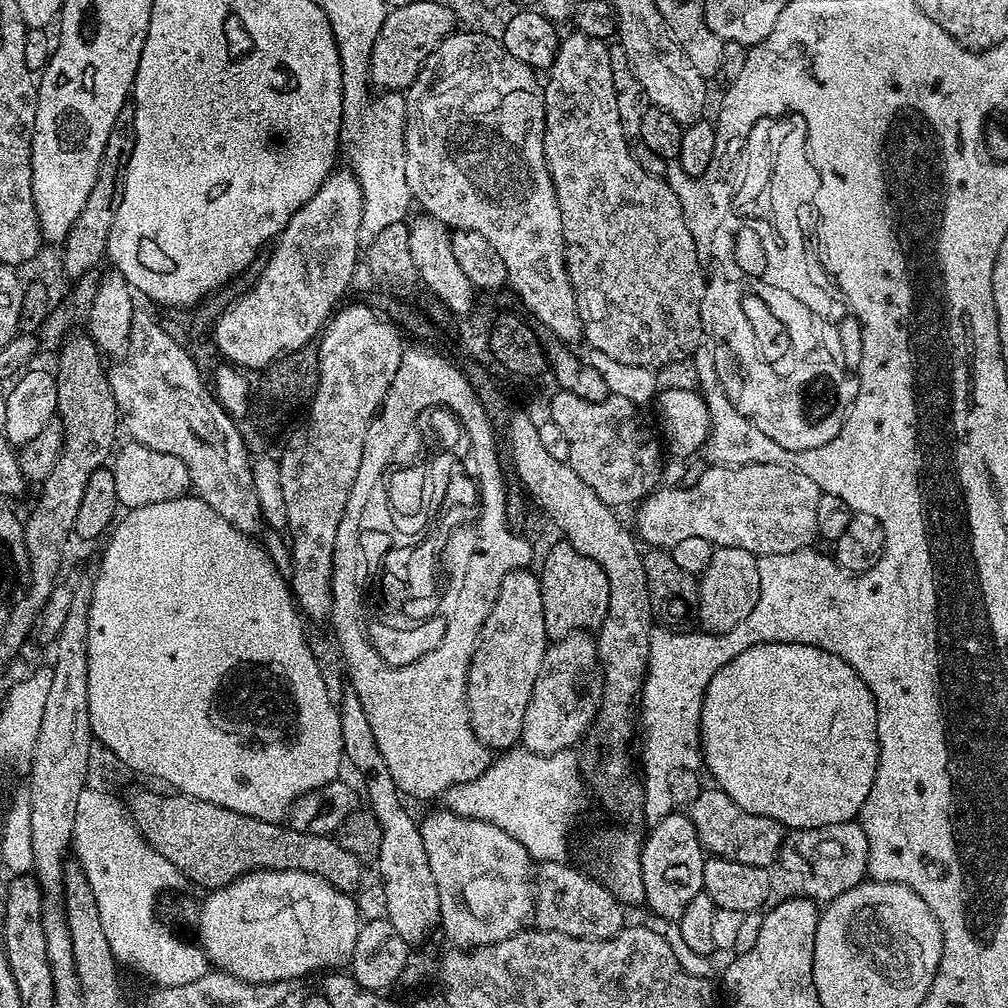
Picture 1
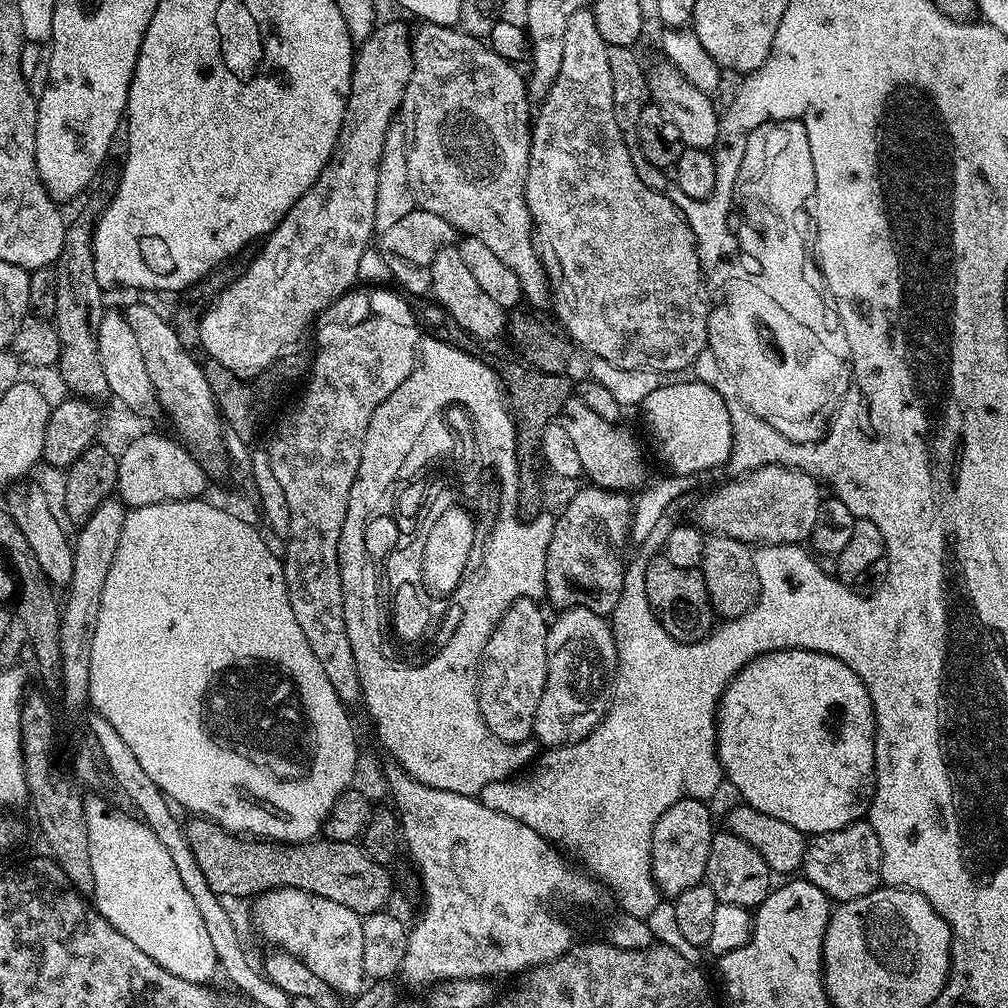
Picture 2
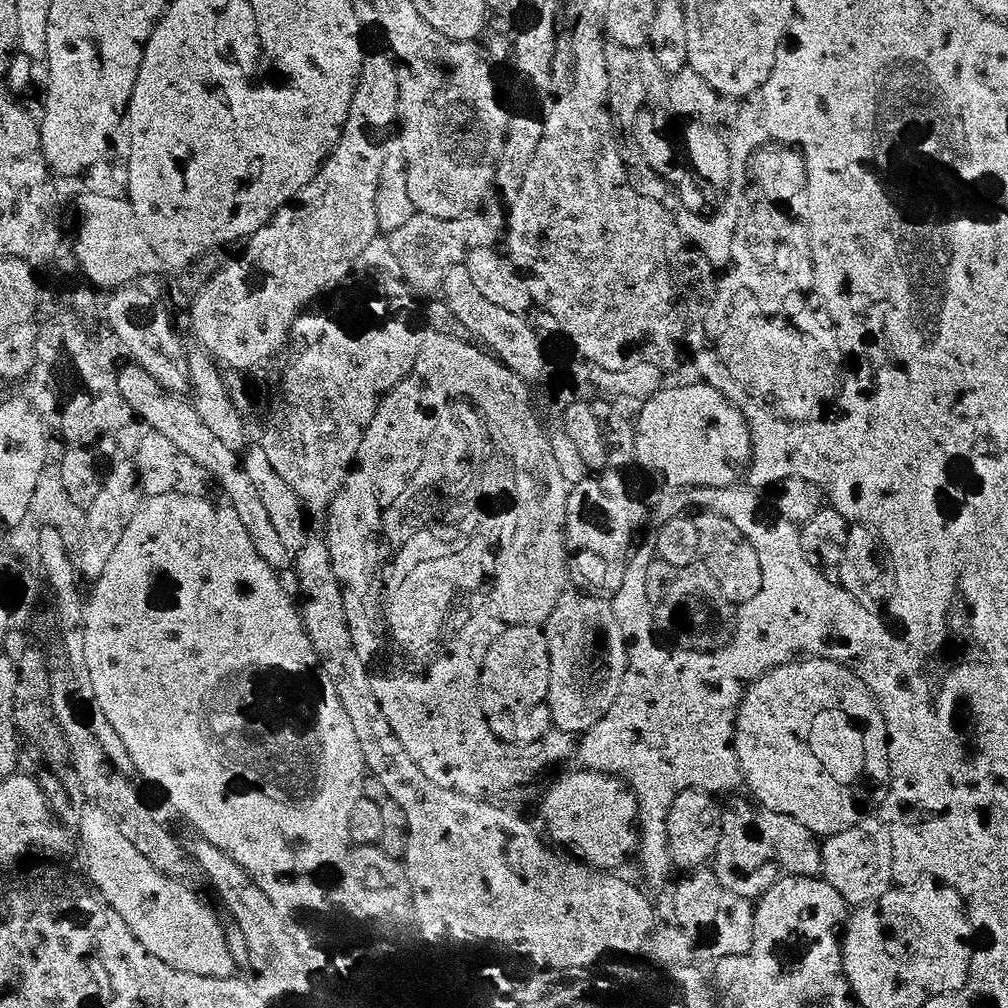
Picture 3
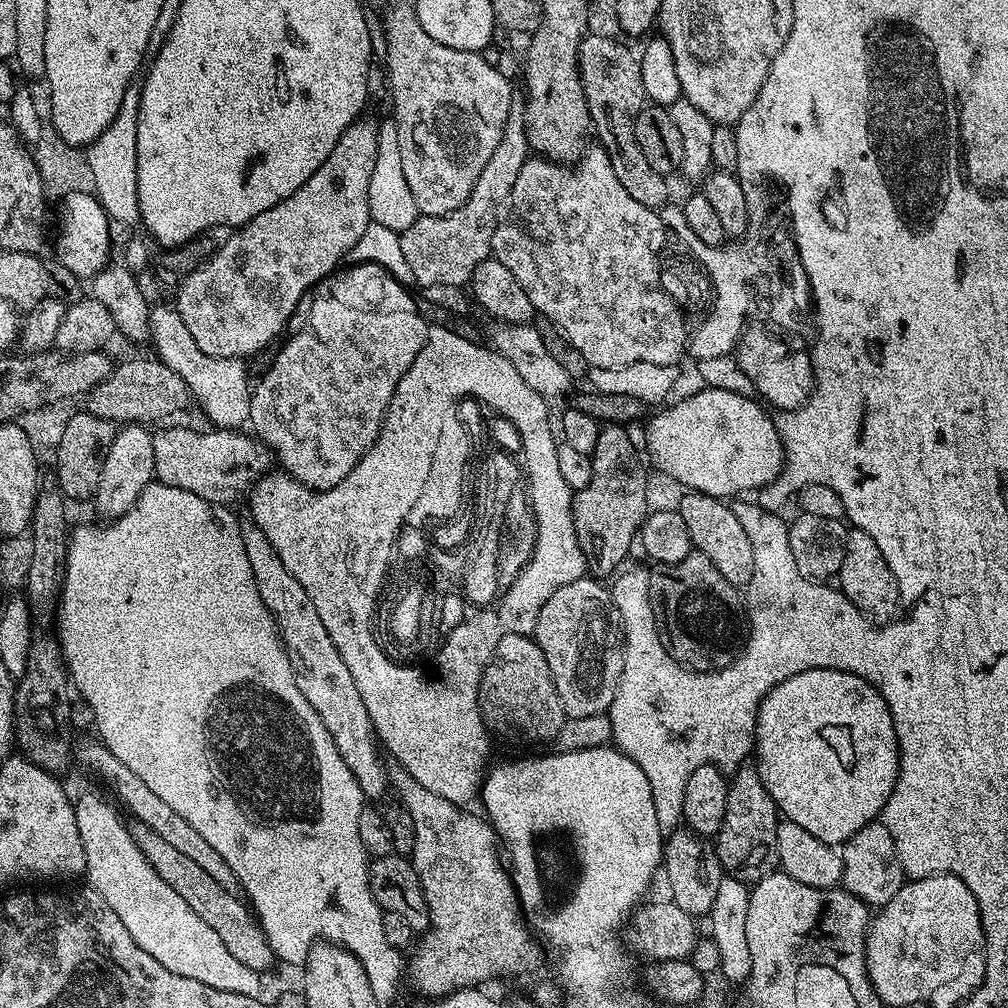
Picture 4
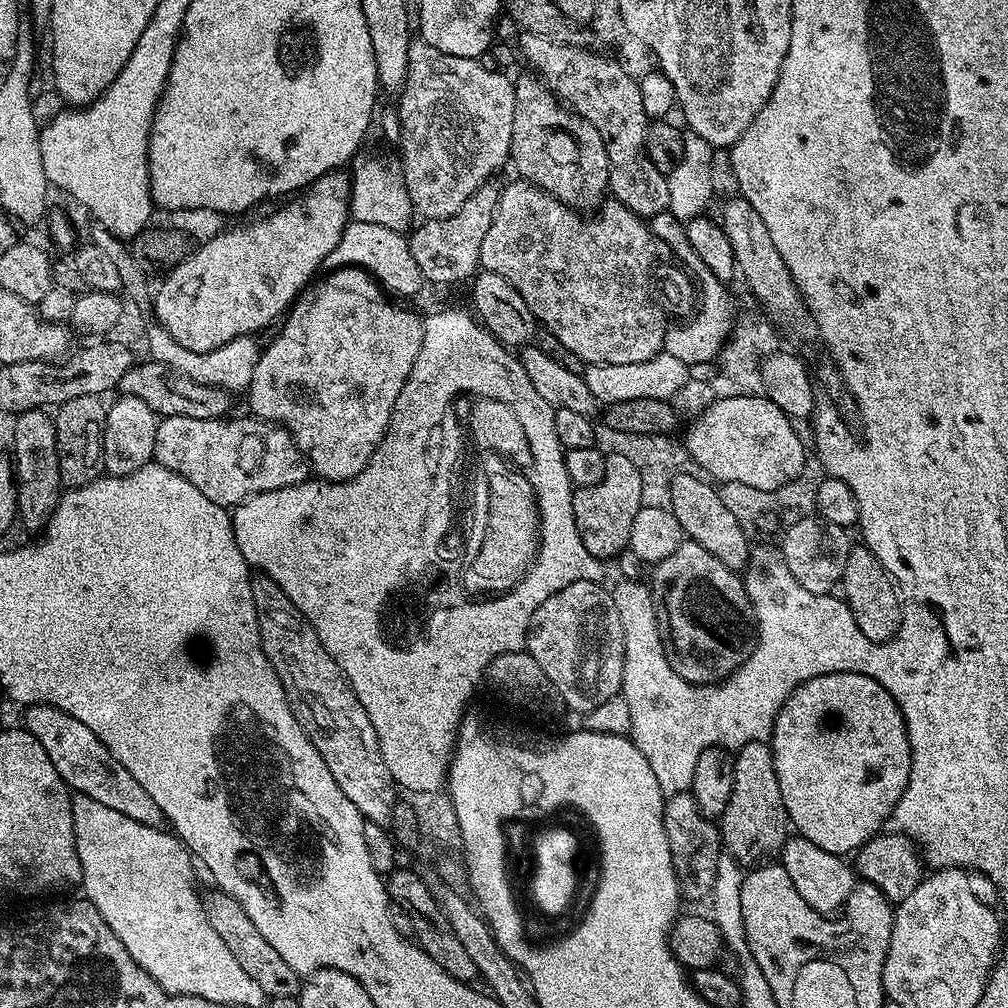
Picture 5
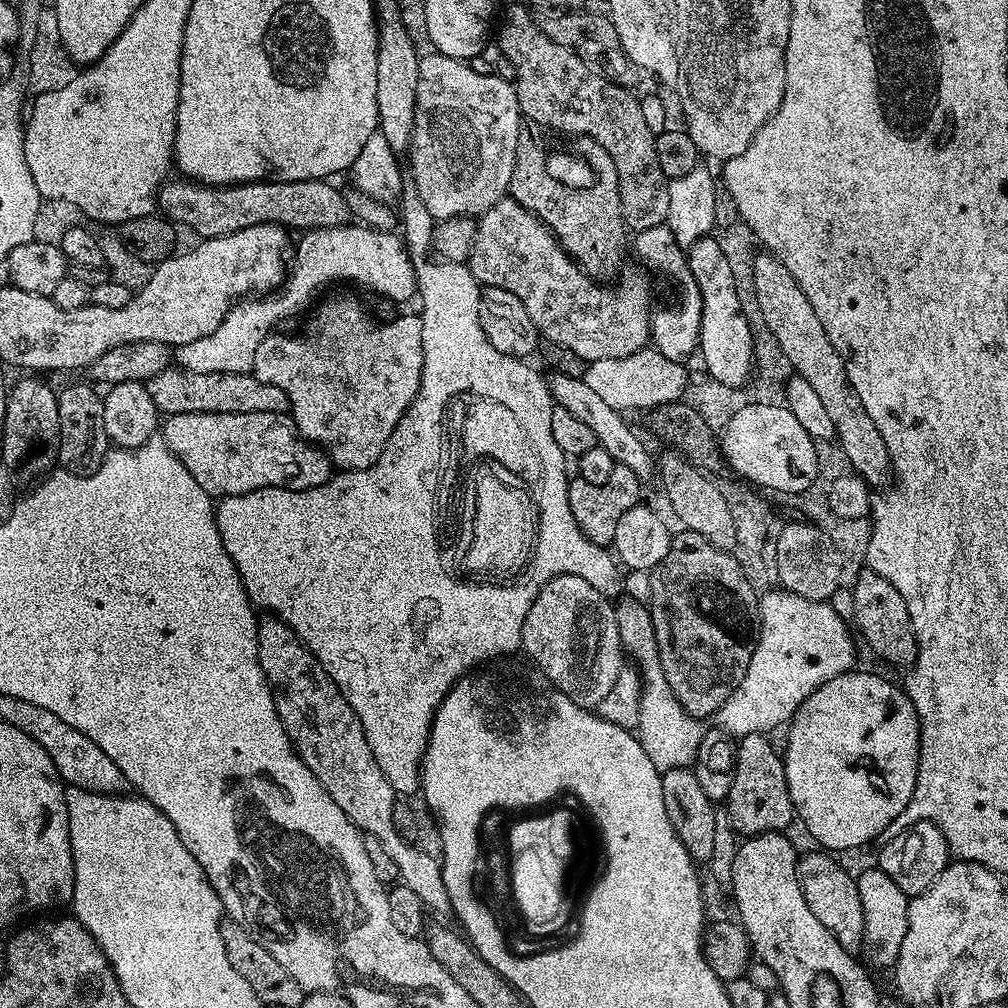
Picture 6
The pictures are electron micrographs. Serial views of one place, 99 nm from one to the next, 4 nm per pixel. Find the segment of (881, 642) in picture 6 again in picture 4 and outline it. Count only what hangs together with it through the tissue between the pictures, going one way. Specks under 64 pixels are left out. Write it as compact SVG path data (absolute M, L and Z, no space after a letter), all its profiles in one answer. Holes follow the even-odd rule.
M849 527L848 537L846 538L846 558L842 558L842 566L838 573L838 581L839 580L839 590L844 593L845 598L847 598L872 625L887 626L897 619L898 613L896 613L896 611L898 611L899 608L901 611L902 608L898 582L894 578L894 574L890 570L886 558L882 558L882 550L878 550L878 546L874 543L874 538L870 538L870 534L866 534L861 528Z

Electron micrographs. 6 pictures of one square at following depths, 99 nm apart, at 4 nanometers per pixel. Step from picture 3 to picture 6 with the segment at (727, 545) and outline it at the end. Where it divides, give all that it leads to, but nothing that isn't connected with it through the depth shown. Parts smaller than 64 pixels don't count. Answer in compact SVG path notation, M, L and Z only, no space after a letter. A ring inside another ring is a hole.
M672 450L665 452L665 456L658 460L658 480L660 476L663 495L674 506L678 518L682 518L684 527L694 534L702 534L702 538L714 546L735 549L734 518L730 514L727 495L723 491L720 493L719 486L711 481L709 473L694 467L686 457Z

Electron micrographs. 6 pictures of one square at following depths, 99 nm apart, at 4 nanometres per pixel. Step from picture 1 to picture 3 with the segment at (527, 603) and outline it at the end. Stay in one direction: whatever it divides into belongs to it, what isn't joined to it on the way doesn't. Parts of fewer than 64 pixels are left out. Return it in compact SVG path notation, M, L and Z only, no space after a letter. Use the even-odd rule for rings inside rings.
M509 624L496 632L480 671L480 705L490 730L507 744L529 744L552 727L548 691L550 690L550 650L546 646L544 629L538 624Z

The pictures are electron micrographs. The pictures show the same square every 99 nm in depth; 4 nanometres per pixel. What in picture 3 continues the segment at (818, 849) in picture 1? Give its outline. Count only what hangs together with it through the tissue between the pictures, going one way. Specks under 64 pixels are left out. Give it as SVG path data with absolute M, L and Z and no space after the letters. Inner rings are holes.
M879 815L863 816L847 830L838 830L838 834L830 834L820 840L820 876L830 882L838 894L842 894L849 906L874 902L886 894L894 884L893 866L894 850L890 846L890 834Z

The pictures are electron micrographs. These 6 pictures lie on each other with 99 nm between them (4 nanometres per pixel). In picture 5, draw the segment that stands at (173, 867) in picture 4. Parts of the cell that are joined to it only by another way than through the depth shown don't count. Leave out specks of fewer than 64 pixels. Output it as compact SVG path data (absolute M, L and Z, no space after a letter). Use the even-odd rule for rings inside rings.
M212 890L209 896L203 897L203 902L206 918L210 918L209 925L214 926L218 938L222 938L222 942L226 942L230 954L234 954L235 960L238 961L238 966L242 966L242 970L246 970L246 974L250 974L250 978L254 978L254 982L258 982L258 986L262 986L265 997L299 997L302 978L297 972L290 970L290 966L286 966L284 959L278 958L278 950L274 950L274 946L270 946L270 942L266 942L266 938L262 938L262 933L254 927L254 922L250 922L250 918L246 918L246 910L242 910L242 906L238 906L238 902L234 902L234 898L230 898L230 894Z

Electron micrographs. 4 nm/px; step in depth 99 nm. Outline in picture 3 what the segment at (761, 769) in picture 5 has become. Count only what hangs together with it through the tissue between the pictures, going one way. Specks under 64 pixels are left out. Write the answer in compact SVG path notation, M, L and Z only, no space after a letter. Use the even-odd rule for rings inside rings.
M747 799L744 800L732 800L721 807L722 834L710 858L710 867L726 892L755 901L778 879L778 865L770 842L756 832L757 809Z

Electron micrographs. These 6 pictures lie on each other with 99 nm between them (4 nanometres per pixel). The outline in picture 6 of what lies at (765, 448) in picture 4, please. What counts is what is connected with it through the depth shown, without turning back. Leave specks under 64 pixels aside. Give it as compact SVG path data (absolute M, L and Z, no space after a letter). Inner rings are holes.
M743 403L741 410L730 418L719 433L718 443L729 469L732 467L750 483L769 488L772 492L804 492L815 483L819 474L816 441L785 405Z

